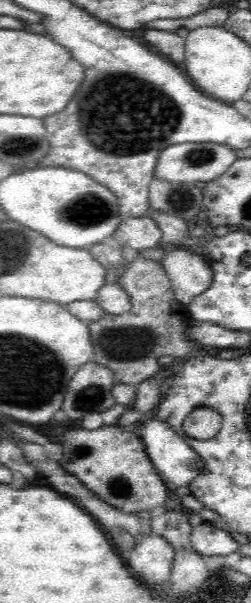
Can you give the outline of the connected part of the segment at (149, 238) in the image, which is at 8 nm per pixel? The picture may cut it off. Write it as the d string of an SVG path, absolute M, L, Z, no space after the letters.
M152 217L123 219L112 237L118 241L120 246L129 246L132 249L153 249L158 245L162 231Z

